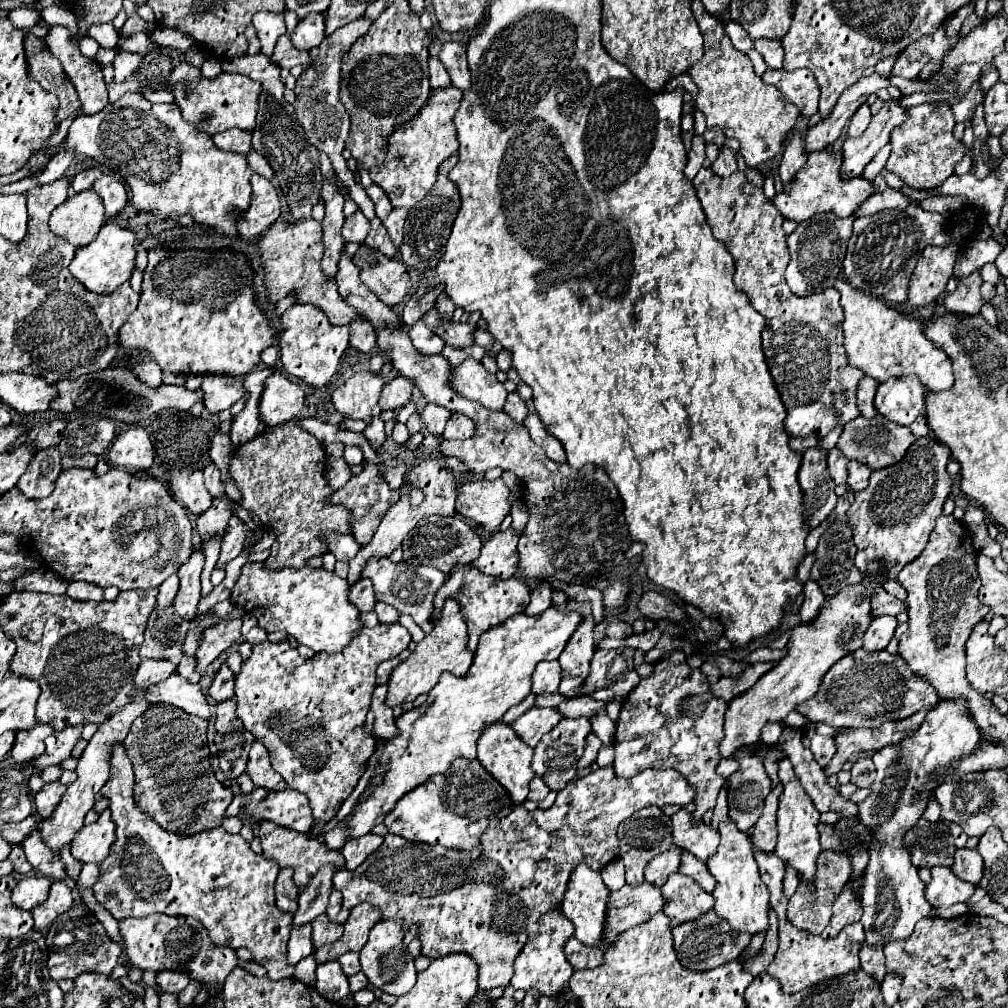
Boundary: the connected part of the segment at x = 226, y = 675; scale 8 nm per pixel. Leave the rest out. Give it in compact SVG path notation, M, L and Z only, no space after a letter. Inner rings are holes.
M223 664L219 668L213 684L209 686L209 696L217 702L231 700L233 698L233 684L235 684L235 674L231 672L231 668L227 664Z

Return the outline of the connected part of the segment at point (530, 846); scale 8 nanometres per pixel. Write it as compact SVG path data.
M611 766L597 768L595 772L571 780L559 794L551 808L527 812L523 806L499 820L491 822L481 836L481 848L467 854L457 850L447 850L443 846L415 844L405 838L385 834L385 842L375 850L355 872L339 870L333 876L333 886L343 894L343 906L351 910L357 904L369 902L381 910L381 920L403 922L403 932L411 926L419 926L417 940L421 942L421 954L427 958L441 958L453 952L465 952L479 964L479 990L489 990L495 986L507 988L513 976L513 960L519 956L521 948L537 932L537 920L561 906L567 890L571 872L579 864L587 864L591 870L601 870L607 862L619 856L617 826L629 818L635 810L655 804L663 808L665 804L689 804L695 790L687 780L673 768L665 770L643 770L633 778L617 778Z

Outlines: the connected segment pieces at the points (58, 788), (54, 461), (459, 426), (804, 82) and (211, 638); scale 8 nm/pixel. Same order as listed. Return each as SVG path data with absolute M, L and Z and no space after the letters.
M49 782L45 784L37 794L35 794L35 808L39 812L39 816L49 818L49 814L53 814L53 810L57 808L57 804L61 802L61 796L65 794L67 786L57 782Z
M55 446L43 448L29 462L29 470L19 478L17 488L27 498L45 498L53 492L53 482L61 472L61 456Z
M451 412L451 418L449 418L441 438L445 438L445 440L447 438L469 438L469 436L473 436L473 432L475 432L475 424L467 416L463 416L459 412Z
M767 70L763 74L765 84L773 84L783 100L791 102L799 108L803 116L813 116L817 112L817 100L819 100L819 88L809 70Z
M241 618L235 620L221 620L219 624L207 628L203 632L203 638L199 640L197 648L197 672L205 672L205 668L219 658L221 652L225 652L229 646L237 644L241 640Z

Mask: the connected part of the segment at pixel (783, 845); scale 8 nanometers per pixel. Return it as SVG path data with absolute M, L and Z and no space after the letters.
M783 758L779 762L779 780L783 784L783 794L779 798L779 810L777 810L777 828L779 828L779 842L775 846L775 854L785 862L785 868L795 868L797 878L807 882L813 880L815 876L815 862L821 852L819 846L819 832L817 832L817 822L819 822L819 812L813 806L811 798L805 794L801 788L793 766L789 758Z

